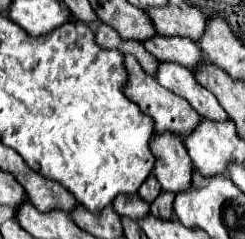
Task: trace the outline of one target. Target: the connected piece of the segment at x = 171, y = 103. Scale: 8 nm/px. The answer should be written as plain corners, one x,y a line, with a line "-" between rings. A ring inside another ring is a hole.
124,55
124,67
128,73
128,83
124,85
124,93
140,107
142,113
146,113
154,121
156,131
174,131
176,135
186,135
198,125
200,117
190,107
190,103
186,99
182,99
180,95
174,95
172,91
166,91
162,85
158,85
152,75
146,75
142,71
142,67
138,65
138,61
132,55

